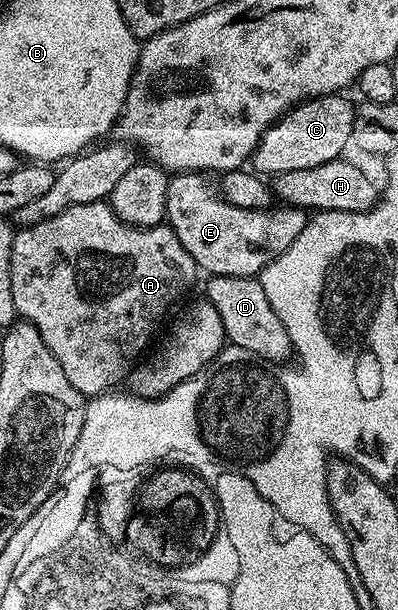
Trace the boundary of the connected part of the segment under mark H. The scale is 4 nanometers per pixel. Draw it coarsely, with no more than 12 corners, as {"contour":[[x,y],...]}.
{"contour":[[340,157],[273,175],[273,197],[307,212],[364,212],[379,187]]}

